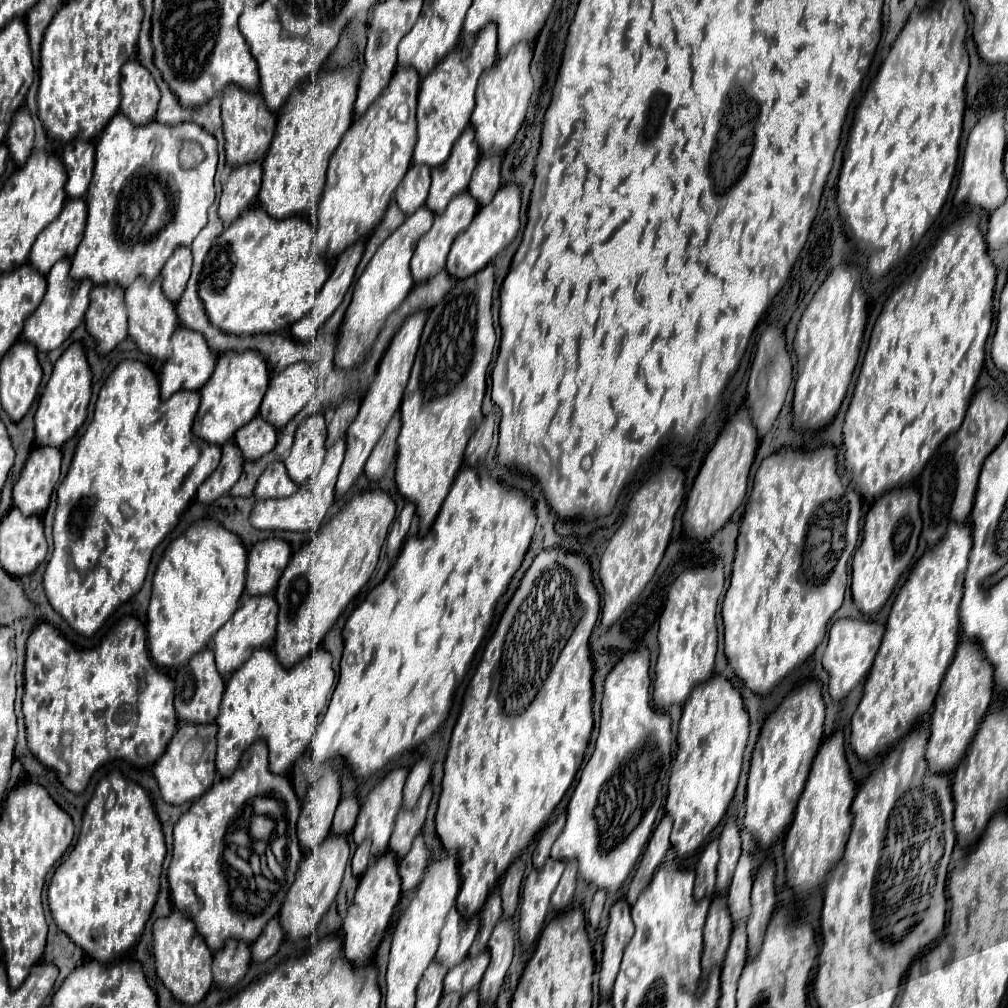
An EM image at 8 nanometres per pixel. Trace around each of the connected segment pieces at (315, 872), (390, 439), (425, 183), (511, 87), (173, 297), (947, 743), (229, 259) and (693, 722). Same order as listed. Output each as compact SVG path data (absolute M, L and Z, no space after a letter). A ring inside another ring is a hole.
M329 834L327 840L319 846L319 850L307 852L303 856L299 870L297 870L297 876L295 876L295 882L287 892L283 906L281 906L281 914L279 914L279 920L281 920L283 930L287 932L289 940L297 940L301 936L309 936L311 932L315 932L321 916L329 910L331 902L337 896L347 858L349 858L347 838L335 836L335 834Z
M395 414L391 418L391 422L387 424L383 436L379 438L379 442L375 444L367 464L365 464L365 476L369 480L379 480L383 476L383 472L387 470L387 466L391 464L393 456L395 456L395 450L397 450L397 436L399 436L399 428L401 428L401 422L399 422L399 414Z
M411 166L405 178L401 180L401 184L397 186L395 200L407 216L425 204L429 184L431 184L429 172L431 172L429 166Z
M519 42L505 58L499 58L493 68L483 72L479 78L471 126L475 130L475 142L479 144L481 152L505 152L511 146L511 140L515 140L533 94L533 78L529 72L531 56L533 42Z
M177 246L171 258L165 262L161 274L163 274L163 292L171 302L177 302L191 276L191 250L187 246Z
M961 642L955 652L953 664L947 668L945 678L941 682L939 694L935 698L933 716L931 716L931 736L927 744L927 764L929 772L935 774L951 774L959 760L963 758L969 742L973 740L977 726L981 724L987 706L993 696L993 668L983 656L983 650L977 642Z
M249 206L211 246L199 278L199 298L213 326L247 336L281 332L315 304L315 294L329 278L329 268L309 256L313 228L299 216L273 220L261 206Z
M719 674L695 686L683 706L677 734L677 756L671 768L667 814L673 818L671 846L679 858L701 850L709 832L721 822L735 794L749 736L749 716L741 694Z

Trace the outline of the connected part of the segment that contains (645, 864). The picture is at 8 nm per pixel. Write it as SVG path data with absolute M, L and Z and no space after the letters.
M665 814L663 820L659 822L659 826L655 828L655 832L647 844L647 850L645 850L645 854L637 866L637 872L629 884L629 890L627 890L627 902L629 904L635 904L639 894L651 882L655 868L659 866L661 858L665 856L665 852L669 848L669 832L671 832L671 818Z

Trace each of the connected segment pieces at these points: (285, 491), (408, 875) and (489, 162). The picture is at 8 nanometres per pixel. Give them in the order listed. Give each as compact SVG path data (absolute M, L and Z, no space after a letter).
M275 460L263 470L259 484L255 488L255 496L257 498L287 498L295 494L297 488L299 486L295 486L293 480L289 480L283 460Z
M419 834L413 840L413 846L407 852L407 856L399 862L399 876L401 876L403 892L415 890L415 884L419 884L425 868L427 868L427 850L423 844L423 836Z
M481 154L479 164L475 166L475 172L469 182L469 194L479 202L479 206L489 204L495 192L499 190L501 186L499 168L501 168L499 154Z

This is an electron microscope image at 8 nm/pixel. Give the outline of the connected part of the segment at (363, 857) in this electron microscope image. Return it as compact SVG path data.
M363 840L363 842L357 846L355 854L353 854L351 870L353 870L353 874L355 874L357 878L363 874L363 870L365 870L367 864L369 864L369 848L371 848L371 844L367 844L367 840Z

